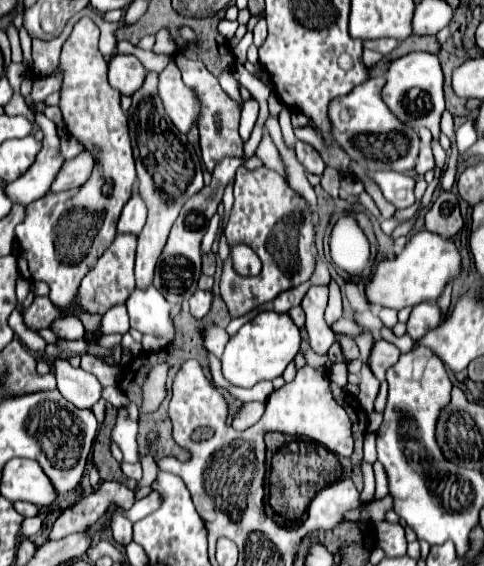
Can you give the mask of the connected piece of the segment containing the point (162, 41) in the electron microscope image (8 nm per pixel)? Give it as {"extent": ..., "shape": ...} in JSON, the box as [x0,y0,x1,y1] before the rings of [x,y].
{"extent":[152,30,174,54],"shape":[[[160,30],[156,34],[156,44],[154,44],[152,52],[154,54],[172,54],[174,52],[174,42],[172,42],[168,30]]]}

